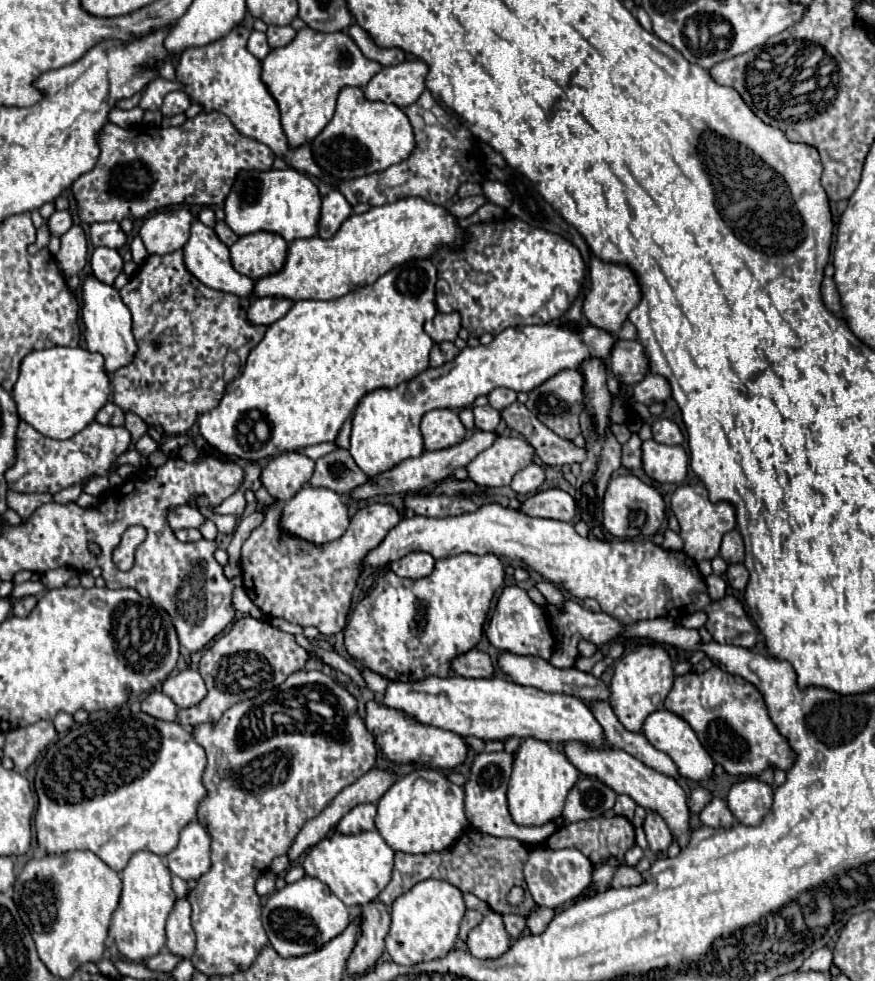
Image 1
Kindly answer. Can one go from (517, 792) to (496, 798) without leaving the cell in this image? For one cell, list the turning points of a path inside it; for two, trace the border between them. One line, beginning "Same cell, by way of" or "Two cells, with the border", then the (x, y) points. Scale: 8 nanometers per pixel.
Two cells, with the border (513, 754), (514, 761), (512, 762), (512, 773), (508, 782), (507, 792), (511, 817), (516, 824), (522, 826), (539, 826)

